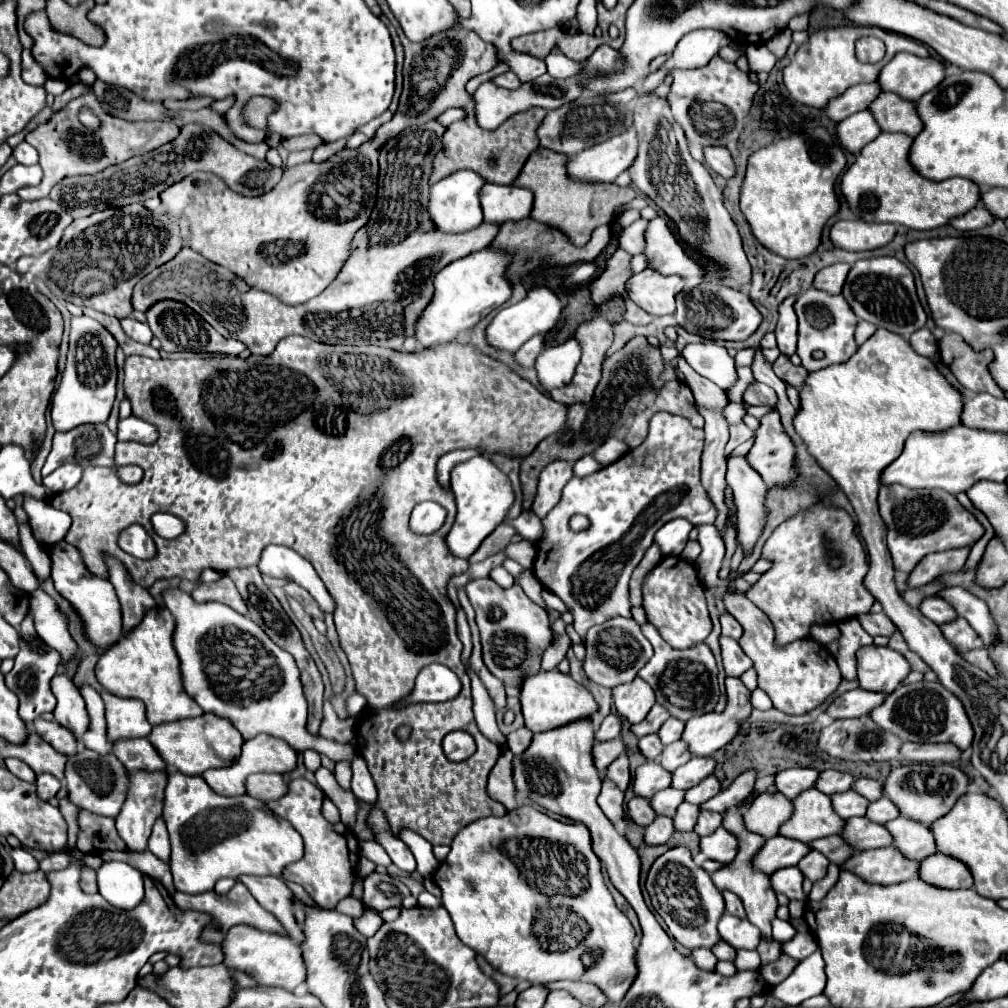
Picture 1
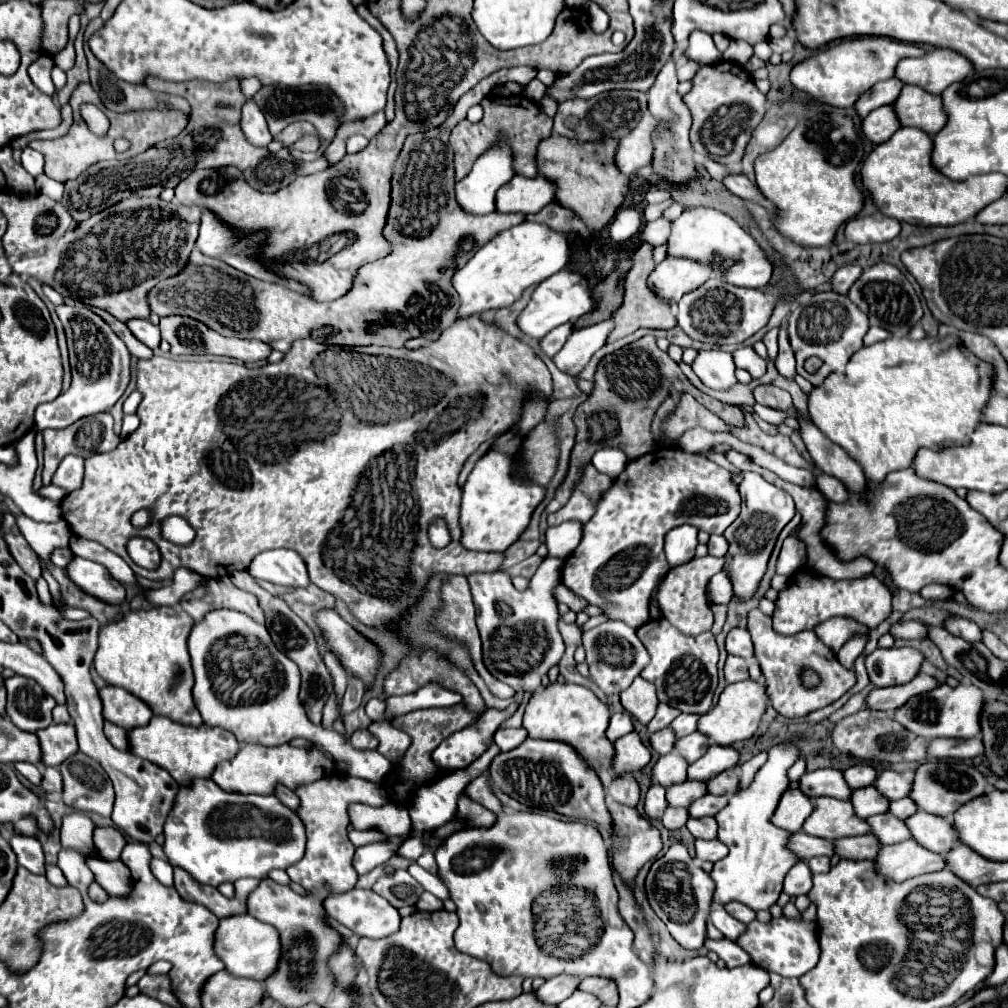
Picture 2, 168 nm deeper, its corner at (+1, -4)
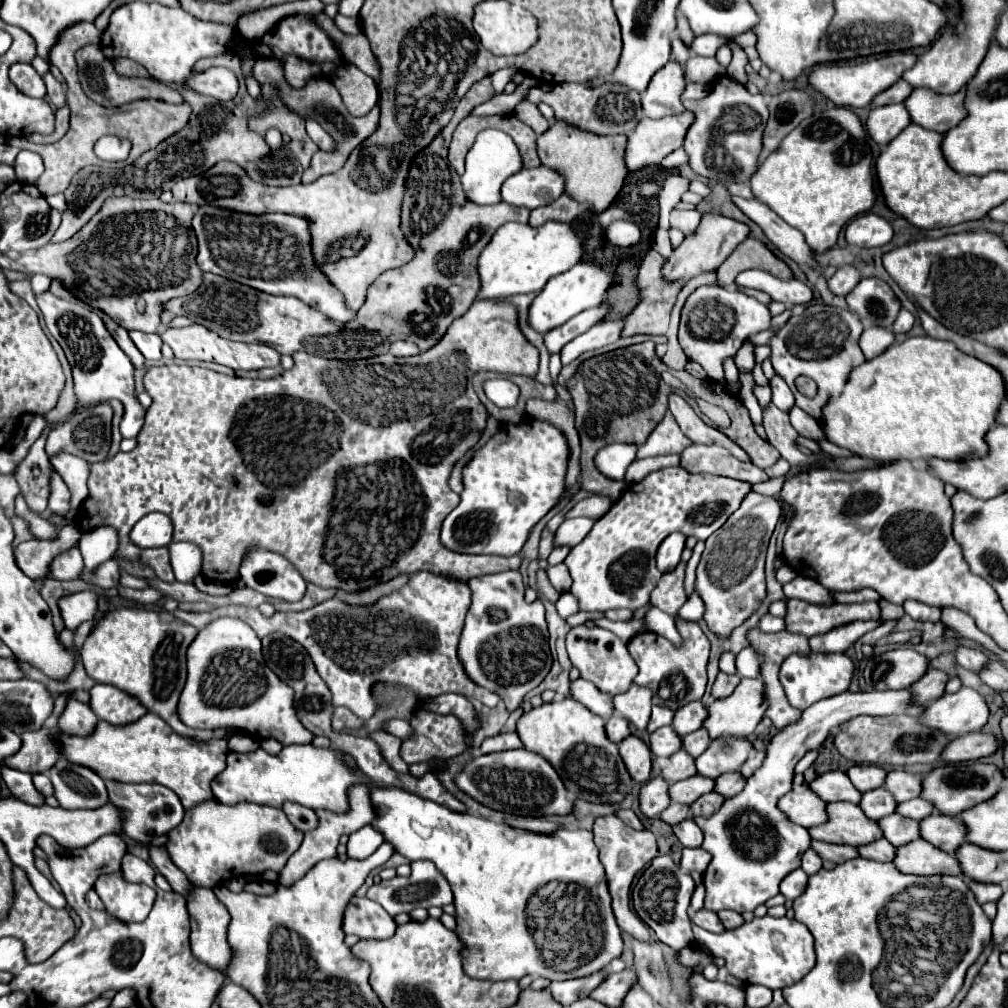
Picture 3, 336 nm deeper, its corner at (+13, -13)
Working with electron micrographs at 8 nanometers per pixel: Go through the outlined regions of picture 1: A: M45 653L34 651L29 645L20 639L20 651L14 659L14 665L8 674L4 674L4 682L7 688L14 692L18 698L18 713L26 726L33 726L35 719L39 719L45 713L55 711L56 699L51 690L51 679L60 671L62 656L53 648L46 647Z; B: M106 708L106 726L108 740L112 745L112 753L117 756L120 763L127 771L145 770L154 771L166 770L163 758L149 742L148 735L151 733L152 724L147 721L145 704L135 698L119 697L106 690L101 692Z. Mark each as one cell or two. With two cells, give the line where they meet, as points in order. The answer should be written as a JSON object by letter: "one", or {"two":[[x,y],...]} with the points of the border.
{"A":"one","B":{"two":[[147,737],[121,736],[111,742]]}}

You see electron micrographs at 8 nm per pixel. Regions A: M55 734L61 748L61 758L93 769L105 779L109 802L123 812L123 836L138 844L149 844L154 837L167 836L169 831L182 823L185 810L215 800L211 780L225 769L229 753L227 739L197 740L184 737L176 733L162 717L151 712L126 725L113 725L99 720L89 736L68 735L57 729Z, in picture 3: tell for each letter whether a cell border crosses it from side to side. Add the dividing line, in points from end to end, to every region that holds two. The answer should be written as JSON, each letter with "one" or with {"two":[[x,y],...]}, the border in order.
{"A":{"two":[[105,780],[159,783],[169,788],[179,798],[185,809]]}}

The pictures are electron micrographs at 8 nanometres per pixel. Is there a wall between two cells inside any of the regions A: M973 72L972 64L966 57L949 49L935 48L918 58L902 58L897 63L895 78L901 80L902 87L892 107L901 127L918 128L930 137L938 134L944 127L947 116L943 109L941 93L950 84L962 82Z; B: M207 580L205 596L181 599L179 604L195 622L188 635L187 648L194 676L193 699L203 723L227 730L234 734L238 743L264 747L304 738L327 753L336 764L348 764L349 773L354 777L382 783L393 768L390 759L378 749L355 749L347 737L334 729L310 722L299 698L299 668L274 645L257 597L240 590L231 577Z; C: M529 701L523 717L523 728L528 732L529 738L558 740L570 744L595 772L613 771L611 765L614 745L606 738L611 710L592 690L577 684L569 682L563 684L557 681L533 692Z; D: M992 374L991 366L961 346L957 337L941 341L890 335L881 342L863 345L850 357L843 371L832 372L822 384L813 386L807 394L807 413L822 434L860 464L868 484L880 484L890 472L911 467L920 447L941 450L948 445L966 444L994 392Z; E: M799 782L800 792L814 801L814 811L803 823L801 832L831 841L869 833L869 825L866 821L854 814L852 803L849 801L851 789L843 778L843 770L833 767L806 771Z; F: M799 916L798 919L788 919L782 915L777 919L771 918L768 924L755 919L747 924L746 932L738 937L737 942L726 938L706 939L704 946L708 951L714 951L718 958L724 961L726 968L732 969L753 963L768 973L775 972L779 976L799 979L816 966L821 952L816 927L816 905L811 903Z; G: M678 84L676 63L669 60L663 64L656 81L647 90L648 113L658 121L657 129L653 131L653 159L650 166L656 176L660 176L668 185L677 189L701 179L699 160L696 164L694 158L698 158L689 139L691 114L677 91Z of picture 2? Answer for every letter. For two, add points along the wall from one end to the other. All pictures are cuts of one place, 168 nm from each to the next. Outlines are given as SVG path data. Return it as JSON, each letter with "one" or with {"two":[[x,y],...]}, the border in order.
{"A":{"two":[[905,85],[918,85],[926,91],[940,95]]},"B":{"two":[[195,623],[212,609],[229,608],[241,611],[263,624]]},"C":"one","D":"one","E":{"two":[[812,798],[817,795],[829,795],[848,800]]},"F":{"two":[[735,943],[750,957],[752,962]]},"G":"one"}

